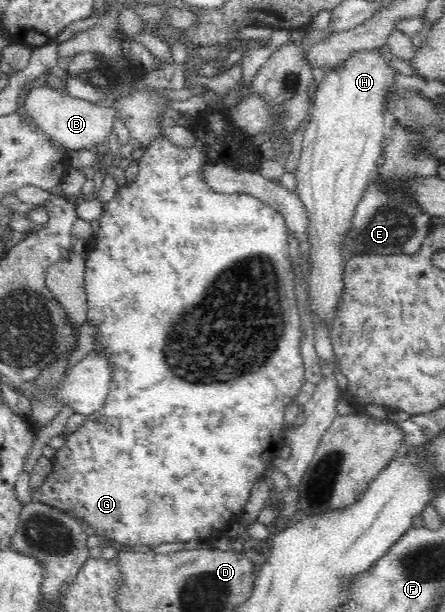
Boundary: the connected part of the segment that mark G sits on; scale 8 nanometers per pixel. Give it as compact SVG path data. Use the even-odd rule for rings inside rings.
M202 115L197 120L197 123L192 126L192 133L194 134L197 141L201 141L201 145L193 148L187 147L177 147L174 145L163 133L157 136L153 141L149 142L143 150L144 153L138 165L138 174L134 179L134 182L125 185L123 188L119 188L116 192L114 198L107 203L103 203L103 215L99 219L100 230L97 235L93 235L87 243L87 257L85 258L85 292L87 292L87 305L89 305L89 321L95 323L99 327L99 349L103 349L107 355L108 359L113 361L112 367L114 369L112 383L110 384L109 396L107 397L106 403L103 404L101 410L95 411L93 415L87 415L84 424L78 428L75 432L66 435L66 446L62 450L57 450L56 456L51 459L53 463L52 472L48 477L44 478L44 482L40 485L40 488L34 493L32 492L33 500L47 504L61 513L66 513L71 517L77 519L82 517L85 523L88 523L91 527L93 533L100 536L101 539L111 539L117 543L122 543L126 546L135 545L161 545L161 543L175 543L175 542L189 542L191 539L196 540L206 540L217 538L224 533L226 528L236 519L238 519L243 512L245 505L249 501L249 496L251 495L251 489L253 485L257 483L263 477L263 471L267 468L266 464L263 467L257 467L255 465L255 459L261 457L265 451L274 452L276 449L273 443L273 431L275 429L283 429L286 427L285 421L283 420L283 415L285 415L285 409L289 405L293 405L296 402L296 398L299 395L300 389L303 383L306 381L304 376L304 364L301 357L300 343L301 343L301 317L299 316L299 309L297 308L297 297L295 296L295 274L293 274L293 265L291 264L291 258L289 256L289 241L287 240L288 227L286 226L286 221L284 220L283 214L280 214L276 209L273 209L267 203L253 197L253 195L242 194L242 193L217 193L213 191L205 176L203 176L203 167L205 163L230 163L231 165L239 166L240 163L245 161L245 155L250 153L257 158L256 145L251 145L247 142L247 136L249 134L244 133L243 129L239 126L229 126L228 136L226 139L217 139L217 136L211 132L210 123L207 122L209 117Z

